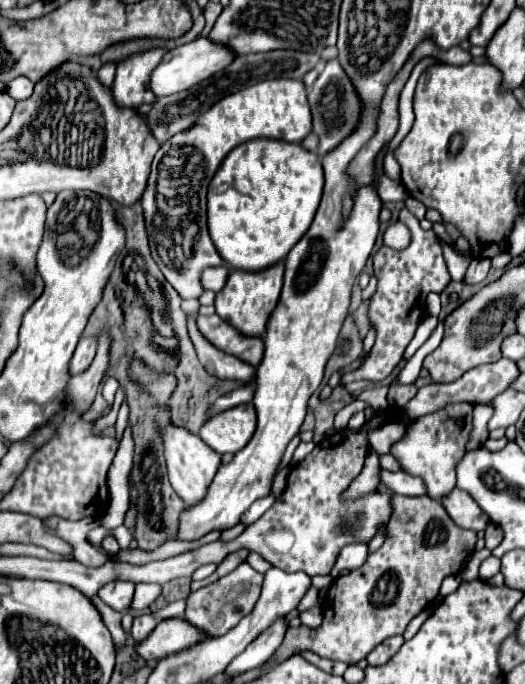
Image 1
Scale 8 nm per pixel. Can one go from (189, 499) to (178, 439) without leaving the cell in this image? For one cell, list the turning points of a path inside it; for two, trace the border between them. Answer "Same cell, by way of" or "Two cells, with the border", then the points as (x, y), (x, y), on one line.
Same cell, by way of (187, 492), (188, 475), (184, 451)

